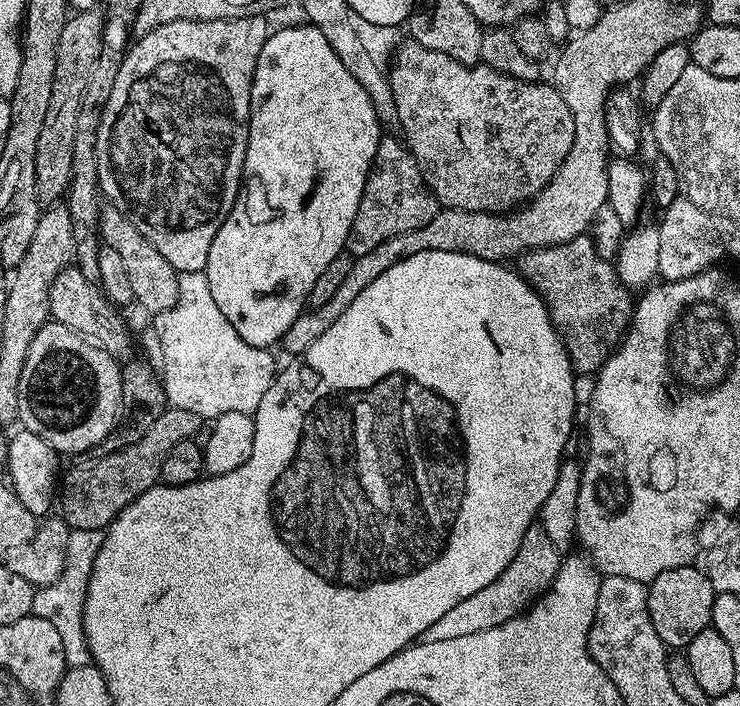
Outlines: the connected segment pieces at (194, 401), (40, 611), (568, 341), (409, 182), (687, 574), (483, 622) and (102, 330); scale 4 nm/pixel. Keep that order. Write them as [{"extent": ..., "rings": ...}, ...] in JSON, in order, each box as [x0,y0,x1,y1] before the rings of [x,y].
[{"extent":[155,271,278,418],"rings":[[[207,271],[182,272],[179,273],[179,277],[176,305],[170,310],[159,313],[155,317],[156,336],[160,339],[160,356],[164,359],[164,372],[162,368],[164,393],[166,394],[169,405],[171,407],[178,407],[181,410],[190,410],[191,413],[200,414],[205,418],[215,418],[222,414],[230,414],[231,412],[255,413],[265,403],[270,386],[278,375],[278,363],[276,364],[275,358],[271,356],[273,353],[267,348],[250,346],[246,342],[242,342],[242,338],[238,338],[238,330],[234,330],[234,326],[230,326],[230,318],[226,318],[226,314],[222,314],[222,310],[218,310],[218,302],[214,302],[214,294],[210,294],[210,282],[208,281]]]},{"extent":[32,529,105,668],"rings":[[[71,529],[64,538],[64,556],[60,573],[47,585],[39,587],[34,596],[32,615],[44,618],[57,627],[62,637],[63,652],[67,665],[71,668],[91,663],[88,639],[84,630],[84,608],[86,590],[89,588],[90,574],[93,572],[94,558],[105,540],[105,531],[100,529]]]},{"extent":[518,242,634,374],"rings":[[[584,242],[555,244],[553,248],[533,248],[519,257],[518,271],[525,282],[544,299],[573,369],[577,373],[595,374],[620,347],[620,341],[632,323],[634,300],[628,297],[631,295],[620,283],[615,267],[601,255],[597,245],[592,242],[580,243]]]},{"extent":[344,134,442,258],"rings":[[[384,134],[378,142],[372,169],[362,190],[362,202],[358,202],[358,214],[354,214],[350,234],[344,243],[346,251],[353,258],[370,254],[370,250],[374,250],[374,246],[382,246],[386,238],[394,238],[398,234],[406,234],[406,230],[418,230],[426,226],[442,207],[429,190],[407,143],[399,135],[396,136]]]},{"extent":[648,564,716,649],"rings":[[[692,564],[658,574],[658,578],[648,584],[648,609],[654,630],[658,630],[658,638],[662,638],[669,649],[687,649],[688,644],[702,634],[702,630],[710,627],[716,593],[710,586],[710,578]]]},{"extent":[415,524,561,643],"rings":[[[530,524],[523,535],[518,553],[510,565],[489,585],[472,594],[470,598],[458,602],[451,610],[446,610],[427,630],[418,634],[415,643],[443,642],[444,639],[460,638],[463,635],[488,630],[491,626],[501,625],[510,618],[527,611],[551,587],[558,569],[561,553],[558,552],[545,530],[539,524]]]},{"extent":[48,266,133,362],"rings":[[[76,266],[63,268],[54,278],[54,282],[50,286],[50,306],[48,307],[48,315],[55,323],[62,326],[70,326],[70,330],[74,330],[80,336],[86,336],[92,343],[96,344],[102,350],[106,350],[106,354],[110,354],[117,362],[128,362],[133,359],[132,353],[132,332],[128,329],[126,321],[120,317],[121,309],[117,305],[112,304],[108,297],[95,283],[88,281],[88,276],[84,272],[79,272]]]}]

